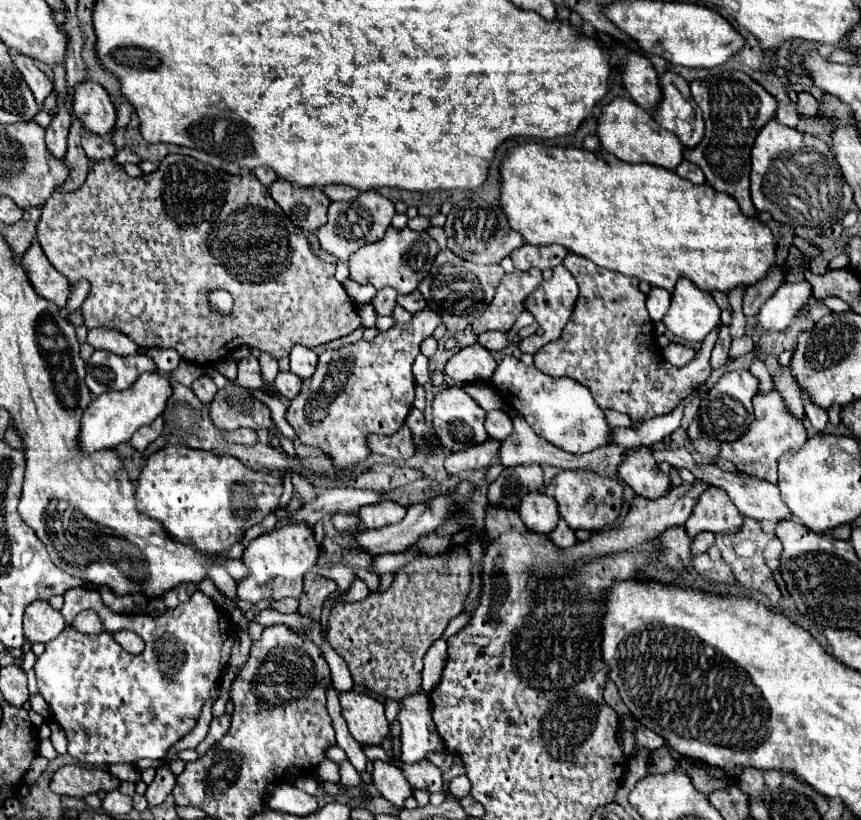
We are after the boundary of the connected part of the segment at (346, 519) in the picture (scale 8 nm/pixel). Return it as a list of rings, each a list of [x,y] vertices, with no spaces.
[[[336,513],[334,515],[334,527],[338,531],[346,531],[346,529],[352,529],[358,525],[358,517],[350,517],[346,513]]]

